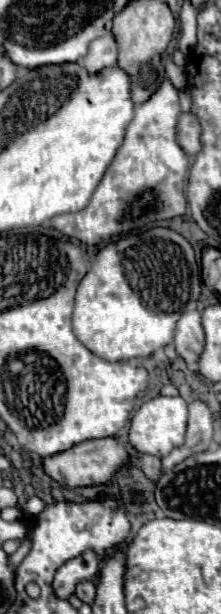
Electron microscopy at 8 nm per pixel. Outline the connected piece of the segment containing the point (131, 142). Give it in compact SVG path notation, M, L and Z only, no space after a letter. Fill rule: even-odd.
M165 80L159 90L143 104L135 108L133 120L125 130L125 138L105 170L89 206L75 214L59 214L51 220L51 228L67 238L77 238L87 246L105 242L107 238L119 238L133 230L139 230L151 222L171 220L183 216L187 200L183 184L187 176L187 156L175 140L175 124L179 116L177 90Z

